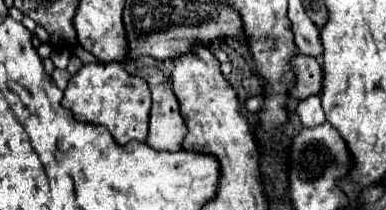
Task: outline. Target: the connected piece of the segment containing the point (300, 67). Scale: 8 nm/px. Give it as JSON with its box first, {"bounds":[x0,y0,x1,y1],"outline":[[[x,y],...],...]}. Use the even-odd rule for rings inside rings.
{"bounds":[291,54,323,100],"outline":[[[299,54],[297,58],[293,58],[293,70],[297,74],[295,88],[291,90],[291,96],[295,100],[305,100],[307,96],[321,92],[323,68],[321,68],[321,64],[317,64],[315,58]]]}

